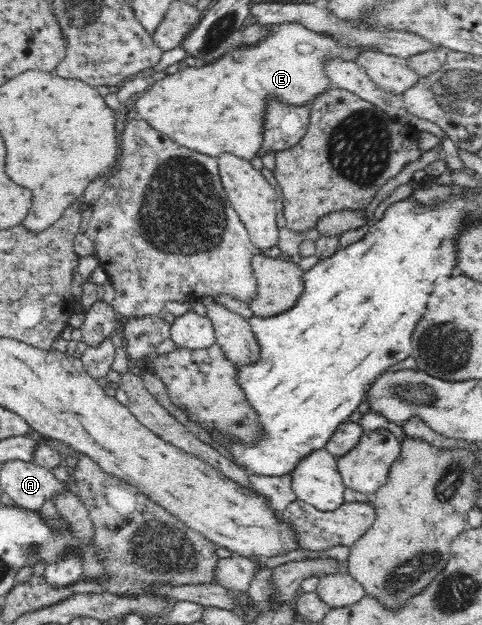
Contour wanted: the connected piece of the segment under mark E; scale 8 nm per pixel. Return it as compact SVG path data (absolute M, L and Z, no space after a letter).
M276 23L261 25L264 37L252 45L242 44L228 49L220 59L195 67L185 66L163 79L154 80L136 100L135 108L156 131L167 135L182 147L218 159L221 153L252 160L264 143L265 119L268 104L278 102L287 107L311 107L318 96L333 87L325 72L330 60L356 62L362 52L382 52L375 45L342 45L327 33L314 33L301 23Z

